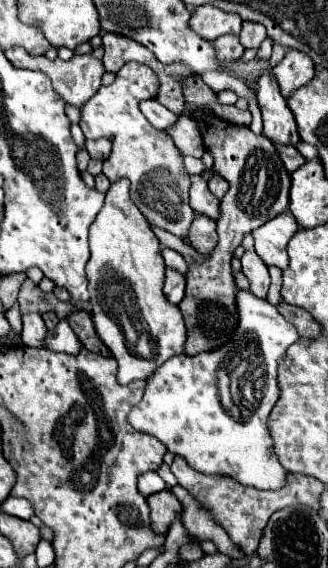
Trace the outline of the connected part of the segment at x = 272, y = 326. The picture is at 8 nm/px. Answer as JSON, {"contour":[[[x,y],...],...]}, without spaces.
{"contour":[[[237,290],[237,330],[233,340],[229,340],[221,350],[209,350],[197,356],[173,356],[169,358],[157,374],[145,380],[145,394],[141,402],[129,412],[129,424],[143,434],[153,434],[167,450],[175,456],[189,460],[189,464],[209,476],[229,476],[239,484],[277,490],[287,482],[287,470],[279,464],[273,452],[273,440],[267,430],[267,416],[277,402],[277,360],[285,350],[299,340],[297,330],[287,322],[277,308],[267,300],[255,298],[251,292]]]}

